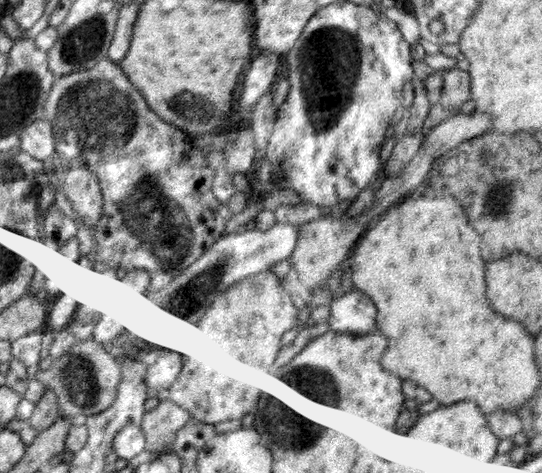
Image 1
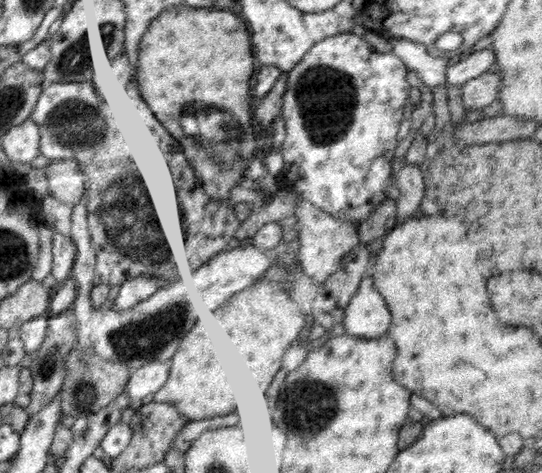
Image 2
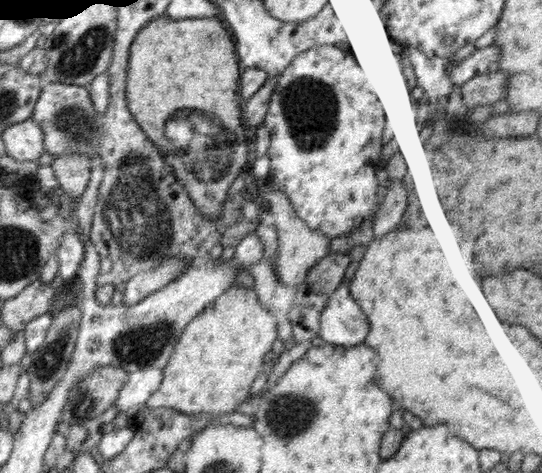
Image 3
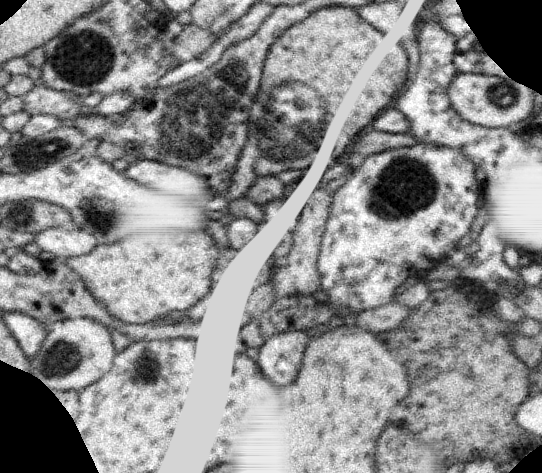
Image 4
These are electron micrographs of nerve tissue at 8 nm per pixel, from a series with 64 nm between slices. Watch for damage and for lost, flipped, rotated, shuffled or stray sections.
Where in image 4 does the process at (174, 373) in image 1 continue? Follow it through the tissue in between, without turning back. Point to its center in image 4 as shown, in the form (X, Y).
(65, 242)

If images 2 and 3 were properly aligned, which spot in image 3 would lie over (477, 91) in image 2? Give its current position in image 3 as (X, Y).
(474, 91)

